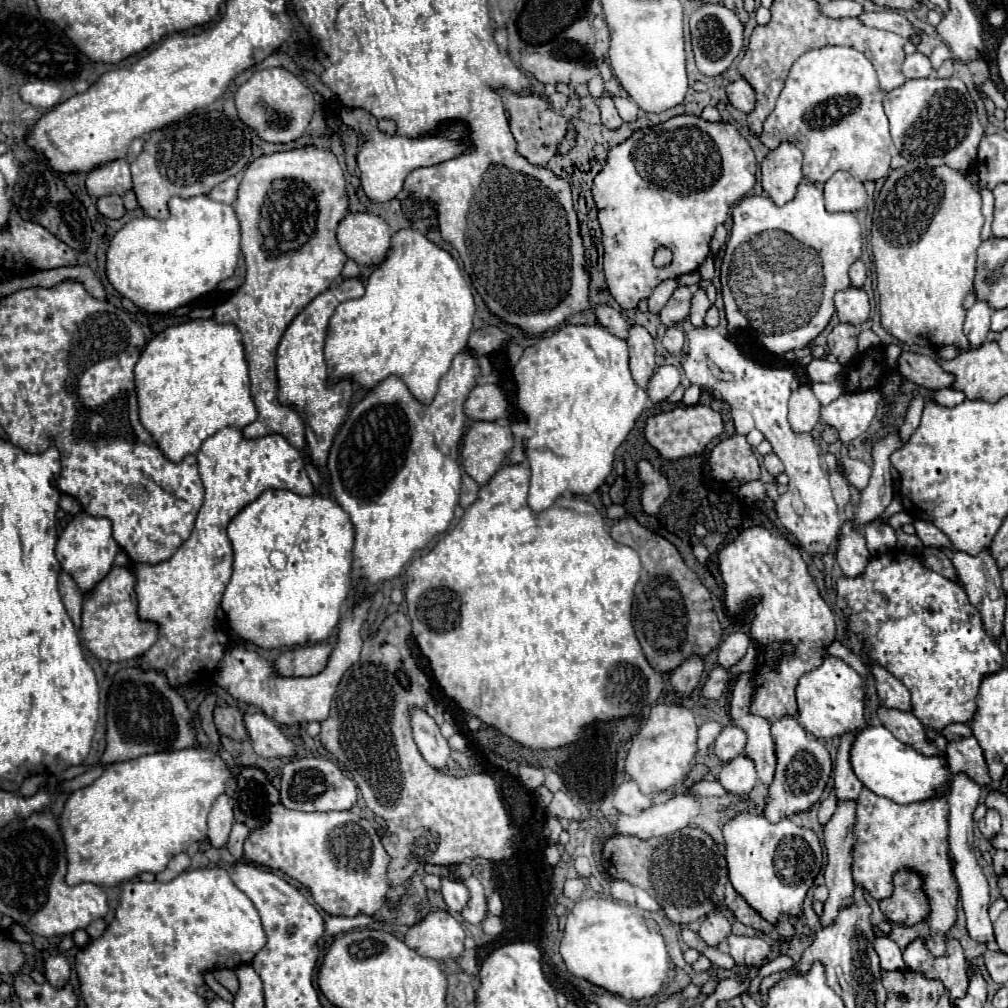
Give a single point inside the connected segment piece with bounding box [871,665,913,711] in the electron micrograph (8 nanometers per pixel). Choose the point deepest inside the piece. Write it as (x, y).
(892, 692)

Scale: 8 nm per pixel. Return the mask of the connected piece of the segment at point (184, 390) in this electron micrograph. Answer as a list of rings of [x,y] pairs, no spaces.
[[[195,319],[161,331],[147,343],[145,351],[141,353],[141,359],[135,365],[135,383],[139,419],[143,427],[153,435],[165,457],[173,463],[179,463],[185,455],[197,453],[201,443],[213,433],[225,427],[243,429],[245,425],[257,419],[257,409],[251,397],[245,347],[241,331],[233,323],[217,323],[215,319]]]

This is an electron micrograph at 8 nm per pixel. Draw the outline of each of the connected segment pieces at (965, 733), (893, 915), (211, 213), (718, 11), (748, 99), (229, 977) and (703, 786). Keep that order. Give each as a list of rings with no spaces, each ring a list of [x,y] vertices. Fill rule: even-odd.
[[[947,725],[943,729],[943,735],[947,741],[957,741],[957,739],[963,739],[963,737],[971,737],[973,731],[969,725]]]
[[[899,871],[895,875],[893,895],[879,901],[879,907],[887,915],[887,921],[895,925],[911,927],[921,923],[929,911],[927,897],[921,891],[921,879],[915,873]]]
[[[207,195],[197,197],[173,197],[169,201],[171,215],[167,219],[139,217],[129,221],[111,241],[107,249],[107,277],[111,285],[127,299],[131,299],[137,307],[147,309],[151,313],[167,313],[177,309],[217,287],[219,281],[229,279],[235,273],[239,253],[241,253],[241,229],[237,221],[237,213],[231,205],[213,201]]]
[[[703,5],[695,13],[691,13],[689,25],[691,25],[693,53],[695,53],[697,69],[709,77],[723,73],[735,61],[735,57],[739,55],[743,47],[743,25],[737,19],[735,11],[729,11],[723,5]]]
[[[745,79],[729,83],[727,85],[727,97],[729,97],[729,103],[743,113],[753,111],[753,107],[755,107],[755,91]]]
[[[215,969],[213,971],[213,975],[215,975],[215,979],[229,991],[229,993],[237,993],[237,975],[235,975],[235,971],[233,969]]]
[[[699,781],[699,783],[695,783],[687,793],[693,793],[693,797],[707,797],[707,795],[717,795],[717,797],[721,797],[721,795],[725,795],[725,789],[717,783],[717,781]]]

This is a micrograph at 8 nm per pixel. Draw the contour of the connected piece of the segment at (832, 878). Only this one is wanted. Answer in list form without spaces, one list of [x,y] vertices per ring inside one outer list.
[[[837,803],[837,811],[831,821],[825,825],[825,847],[827,847],[827,867],[825,867],[825,885],[829,889],[829,899],[825,901],[825,911],[821,915],[821,925],[833,925],[837,913],[845,905],[853,905],[853,879],[851,879],[851,847],[853,847],[853,821],[855,821],[855,803]]]

